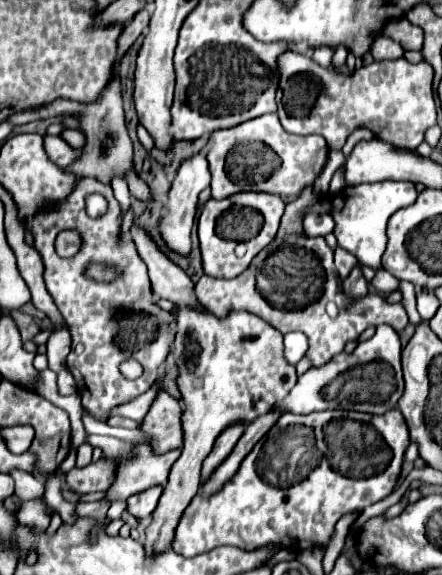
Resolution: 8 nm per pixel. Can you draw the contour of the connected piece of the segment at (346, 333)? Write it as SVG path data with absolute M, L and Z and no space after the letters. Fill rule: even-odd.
M308 186L304 192L300 192L296 200L286 204L276 240L272 240L272 244L268 244L240 276L232 280L202 276L194 290L200 304L204 304L216 316L226 316L230 310L246 310L256 312L256 316L270 322L282 334L294 330L304 332L310 342L310 350L306 356L312 360L314 366L322 366L332 360L332 356L340 354L346 342L358 340L366 328L390 324L396 332L400 332L404 330L408 318L400 302L388 304L376 294L368 294L360 300L350 300L342 292L342 280L334 268L332 250L328 248L326 240L304 236L300 210L306 210L308 204L318 204L314 186ZM328 302L334 302L338 306L336 318L326 316Z

